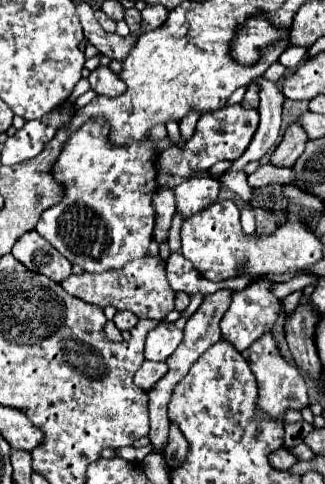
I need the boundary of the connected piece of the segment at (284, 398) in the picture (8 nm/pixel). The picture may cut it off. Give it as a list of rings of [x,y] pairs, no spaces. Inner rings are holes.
[[[267,335],[267,339],[255,341],[255,345],[251,345],[251,349],[245,349],[241,355],[245,357],[251,371],[257,377],[257,383],[259,383],[259,407],[267,415],[271,415],[275,419],[283,419],[285,409],[301,409],[303,405],[309,405],[307,389],[305,389],[305,377],[293,365],[289,365],[289,361],[279,353],[273,335]]]

